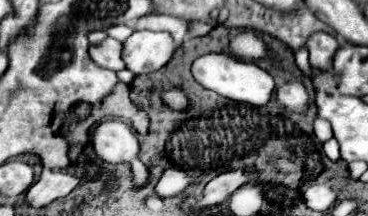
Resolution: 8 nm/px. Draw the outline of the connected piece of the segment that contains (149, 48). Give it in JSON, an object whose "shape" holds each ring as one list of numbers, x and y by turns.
{"shape":[[135,31,123,49,123,61,133,75,145,75,165,67,177,45,167,31]]}

